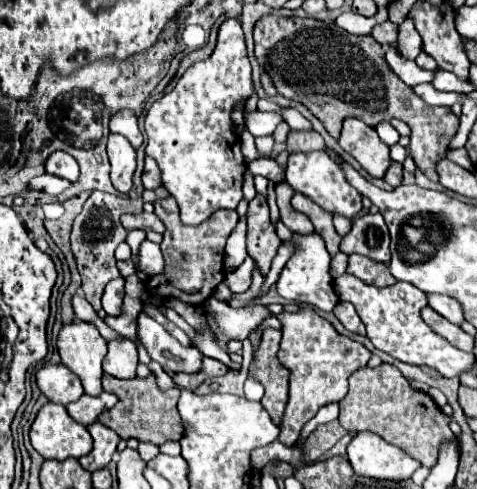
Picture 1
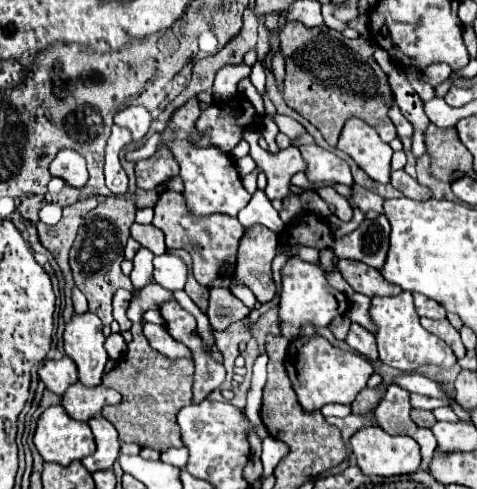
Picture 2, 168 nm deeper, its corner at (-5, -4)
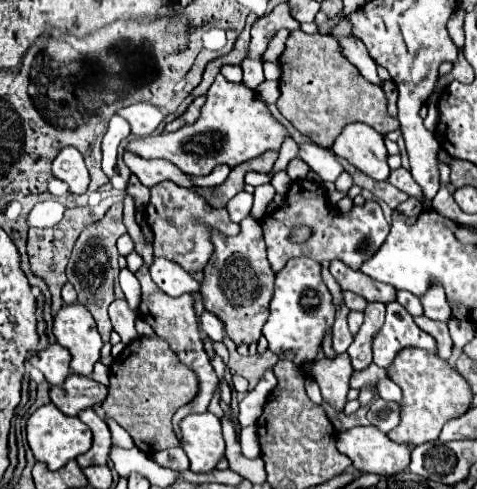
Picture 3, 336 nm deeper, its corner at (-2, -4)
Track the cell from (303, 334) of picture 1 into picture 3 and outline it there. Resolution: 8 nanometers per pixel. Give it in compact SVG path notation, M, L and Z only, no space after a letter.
M340 354L334 360L328 358L320 358L316 362L310 362L302 368L304 374L312 376L320 390L322 390L322 398L336 410L342 410L346 404L346 394L350 390L348 382L352 376L352 364L348 354Z

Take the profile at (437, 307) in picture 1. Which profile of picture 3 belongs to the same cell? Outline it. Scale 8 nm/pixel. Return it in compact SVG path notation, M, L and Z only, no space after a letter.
M398 292L396 294L396 302L402 304L412 316L420 316L422 314L422 304L420 304L420 298L410 294L410 292Z

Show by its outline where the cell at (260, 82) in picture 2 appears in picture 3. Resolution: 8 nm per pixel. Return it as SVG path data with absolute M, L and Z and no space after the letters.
M246 58L242 62L242 70L244 70L244 84L248 84L248 88L256 90L264 82L262 62L258 62L258 58Z

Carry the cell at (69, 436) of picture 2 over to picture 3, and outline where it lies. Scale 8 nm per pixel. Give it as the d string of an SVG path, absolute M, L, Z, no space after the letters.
M54 404L40 406L26 422L26 438L30 444L30 450L36 460L44 462L48 470L62 468L68 460L74 460L76 456L84 454L92 446L92 434L90 428L76 416L64 416Z

